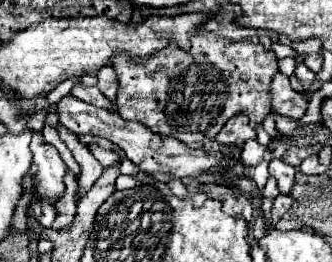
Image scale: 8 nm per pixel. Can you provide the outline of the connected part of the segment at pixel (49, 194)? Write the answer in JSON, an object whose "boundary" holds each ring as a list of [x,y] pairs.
{"boundary":[[[41,135],[33,137],[31,151],[33,151],[33,165],[37,165],[37,173],[35,173],[37,197],[51,199],[53,207],[55,207],[55,203],[65,195],[63,175],[67,171],[67,165],[59,157],[57,149],[47,145],[41,139]]]}

